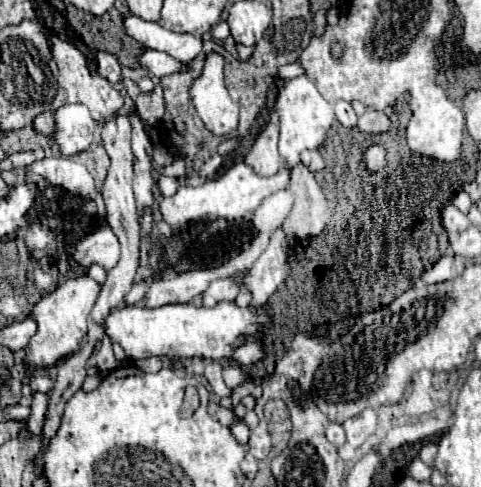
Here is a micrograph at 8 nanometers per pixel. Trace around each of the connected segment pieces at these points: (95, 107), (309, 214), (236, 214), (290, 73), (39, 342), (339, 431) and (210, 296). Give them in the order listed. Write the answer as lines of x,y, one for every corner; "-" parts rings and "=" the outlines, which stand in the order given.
48,34
48,36
50,36
50,42
52,42
54,60
58,64
58,90
56,90
54,102
50,104
50,110
46,110
46,114
38,114
38,118
34,118
34,122
30,126
40,134
50,134
50,130
54,130
54,114
56,114
58,106
72,104
72,102
84,102
90,108
92,116
96,120
102,120
102,122
108,120
110,116
114,116
116,112
120,112
120,108
124,104
122,96
110,86
110,82
106,78
102,78
98,74
90,74
90,70
86,66
86,58
82,56
82,52
76,46
60,40
54,34
=
304,164
292,168
290,190
294,194
294,206
284,220
282,230
294,238
310,238
324,230
328,220
328,200
322,194
314,174
=
244,162
234,164
230,170
226,170
220,178
210,180
202,186
180,186
178,192
170,198
162,198
160,200
160,212
166,224
172,226
172,230
184,230
188,224
192,222
212,222
212,220
228,220
228,222
238,222
241,219
252,219
254,212
260,202
286,188
290,180
290,172
288,170
280,170
276,176
272,178
262,178
258,174
254,174
254,170
250,170
250,166
246,166
=
298,61
279,68
277,77
283,80
292,79
304,73
304,69
=
80,276
80,278
58,284
58,288
52,294
44,296
32,310
32,318
38,324
38,330
24,348
26,350
24,364
32,368
50,368
58,360
78,352
82,338
86,336
88,316
92,312
92,306
98,294
100,294
98,282
94,282
88,276
=
332,422
328,428
326,428
326,438
330,444
334,444
336,448
340,448
344,442
346,442
346,436
344,436
344,428
336,422
=
222,278
222,280
214,280
206,292
202,294
202,304
204,306
216,306
222,300
234,300
238,294
240,286
232,280
232,278

